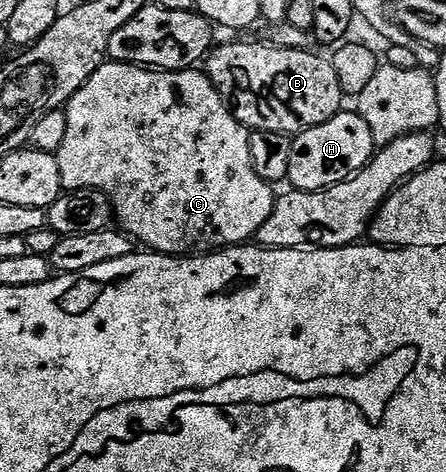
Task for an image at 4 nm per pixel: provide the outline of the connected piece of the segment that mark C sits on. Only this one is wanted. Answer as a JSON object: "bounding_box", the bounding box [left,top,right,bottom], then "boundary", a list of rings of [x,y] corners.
{"bounding_box":[57,60,277,256],"boundary":[[[108,60],[103,63],[101,68],[97,68],[97,72],[93,72],[93,76],[89,76],[87,83],[72,96],[65,109],[67,111],[65,140],[57,155],[64,191],[103,191],[111,202],[114,217],[117,222],[118,220],[120,222],[118,225],[130,234],[136,243],[144,242],[147,245],[144,247],[172,256],[179,256],[184,252],[203,252],[208,248],[230,248],[254,239],[258,235],[261,224],[265,224],[265,220],[269,220],[275,207],[277,194],[276,191],[271,191],[274,190],[272,183],[261,180],[261,176],[257,176],[257,172],[253,172],[253,160],[249,156],[249,140],[252,131],[237,121],[227,101],[220,96],[206,73],[195,68],[189,70],[140,68],[130,66],[127,62]]]}

